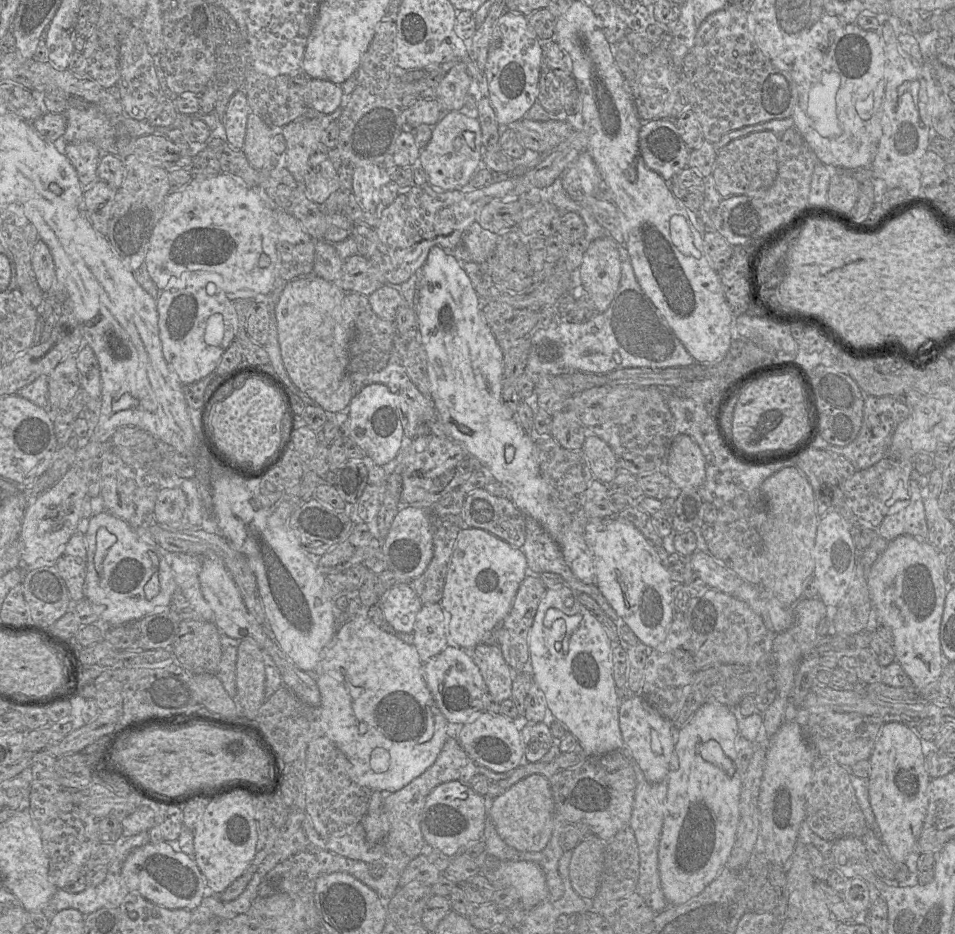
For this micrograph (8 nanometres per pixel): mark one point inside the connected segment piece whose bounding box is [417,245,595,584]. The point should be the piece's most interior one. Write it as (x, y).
(465, 362)

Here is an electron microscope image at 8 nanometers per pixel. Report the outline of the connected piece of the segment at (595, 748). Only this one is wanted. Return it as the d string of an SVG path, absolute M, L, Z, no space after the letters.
M567 585L546 590L529 632L528 645L533 681L543 691L547 707L577 738L588 757L621 751L625 744L619 726L620 700L612 670L612 642L601 623L578 600L577 592Z

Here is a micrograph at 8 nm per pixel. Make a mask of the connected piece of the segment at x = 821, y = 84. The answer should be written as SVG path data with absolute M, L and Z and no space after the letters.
M825 12L811 26L806 38L802 37L802 45L799 46L799 56L794 60L791 70L791 78L793 80L793 113L791 118L793 119L794 127L803 136L819 162L829 168L842 169L857 169L871 166L882 137L882 104L885 92L884 67L885 52L879 33L875 30L864 30L856 23L847 23L834 14Z

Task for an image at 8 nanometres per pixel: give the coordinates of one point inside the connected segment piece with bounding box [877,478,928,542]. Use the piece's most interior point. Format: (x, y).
(902, 519)

